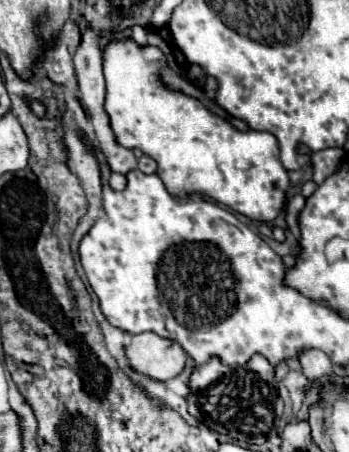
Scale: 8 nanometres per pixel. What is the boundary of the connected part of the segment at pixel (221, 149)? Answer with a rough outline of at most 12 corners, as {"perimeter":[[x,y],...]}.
{"perimeter":[[107,45],[117,141],[173,195],[249,219],[283,211],[267,131],[239,131],[159,79],[165,55]]}

